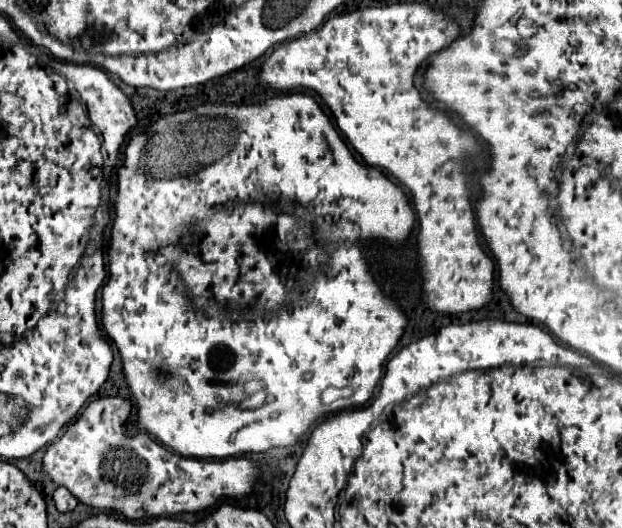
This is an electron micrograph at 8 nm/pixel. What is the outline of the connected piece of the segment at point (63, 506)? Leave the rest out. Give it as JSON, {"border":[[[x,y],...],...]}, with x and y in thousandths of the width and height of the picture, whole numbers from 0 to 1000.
{"border":[[[95,920],[95,924],[88,928],[85,943],[88,943],[88,955],[92,955],[92,966],[95,966],[95,970],[111,970],[111,966],[117,966],[117,962],[124,958],[124,951],[127,951],[127,947],[124,947],[111,928],[105,928],[101,920]]]}

